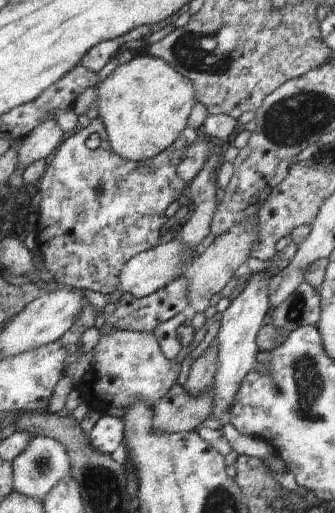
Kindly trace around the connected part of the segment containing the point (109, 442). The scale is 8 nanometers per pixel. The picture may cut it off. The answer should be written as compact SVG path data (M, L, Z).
M103 415L89 433L94 450L106 455L119 455L123 445L125 423L122 417Z

